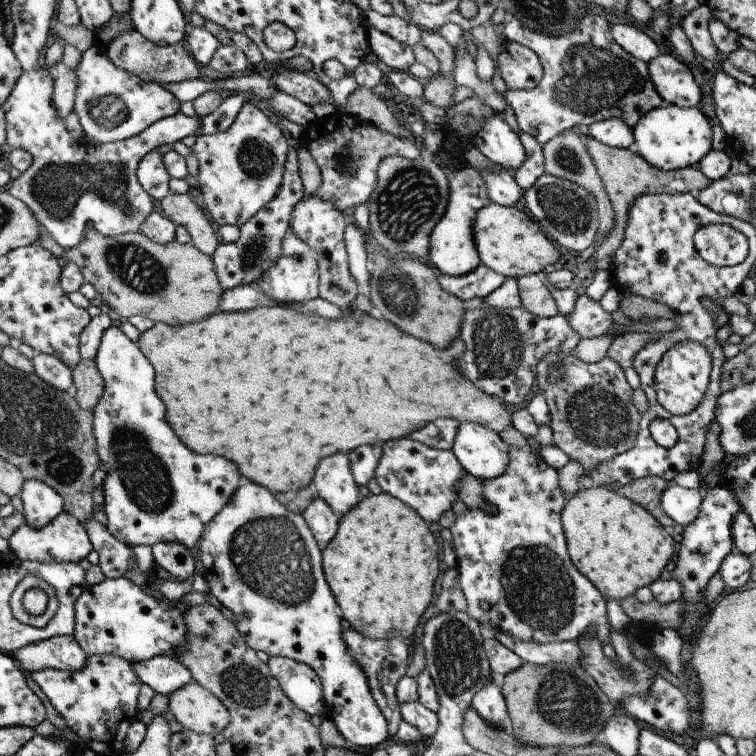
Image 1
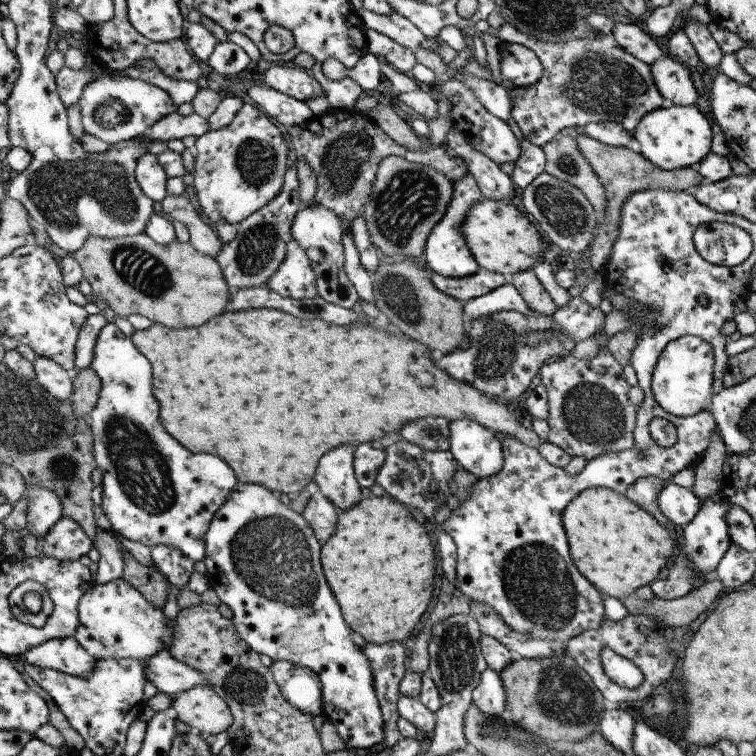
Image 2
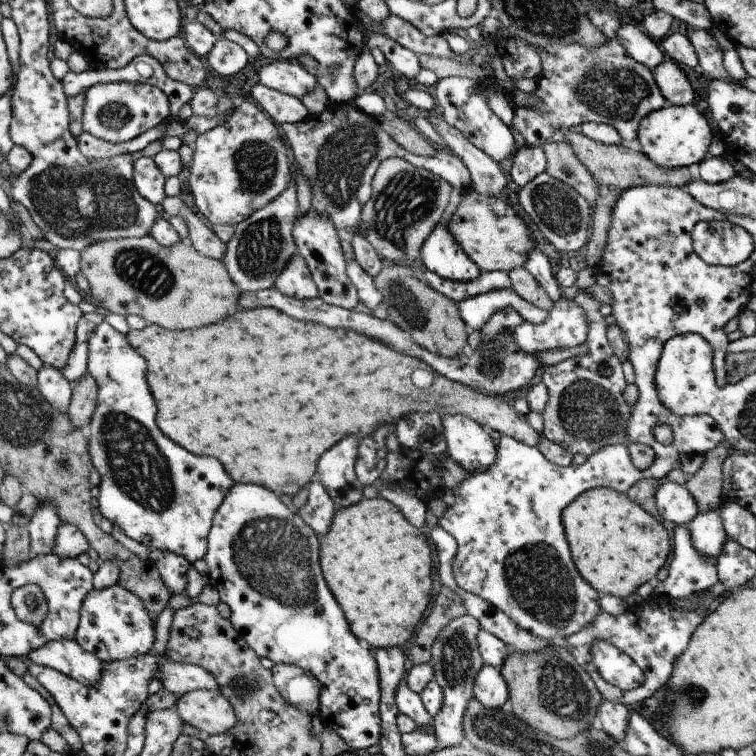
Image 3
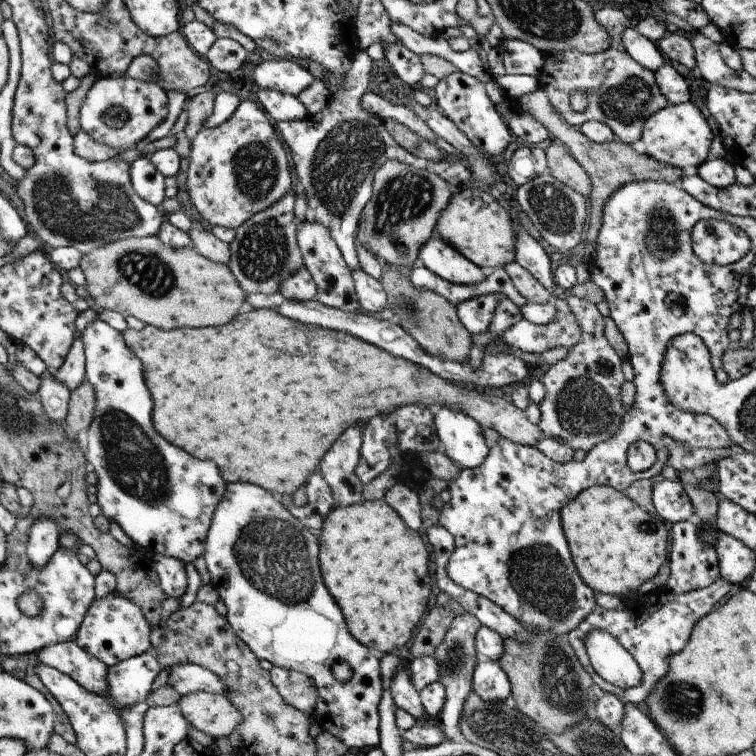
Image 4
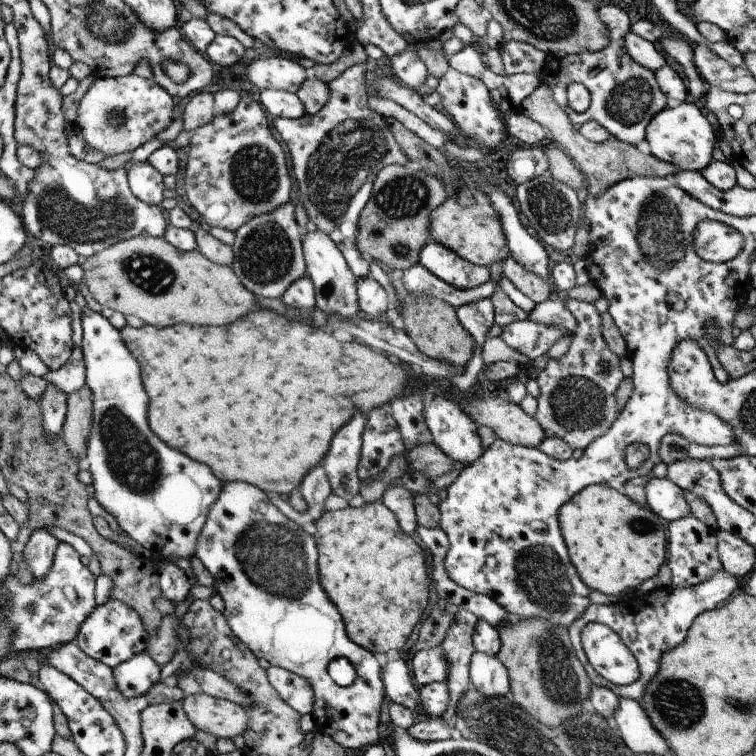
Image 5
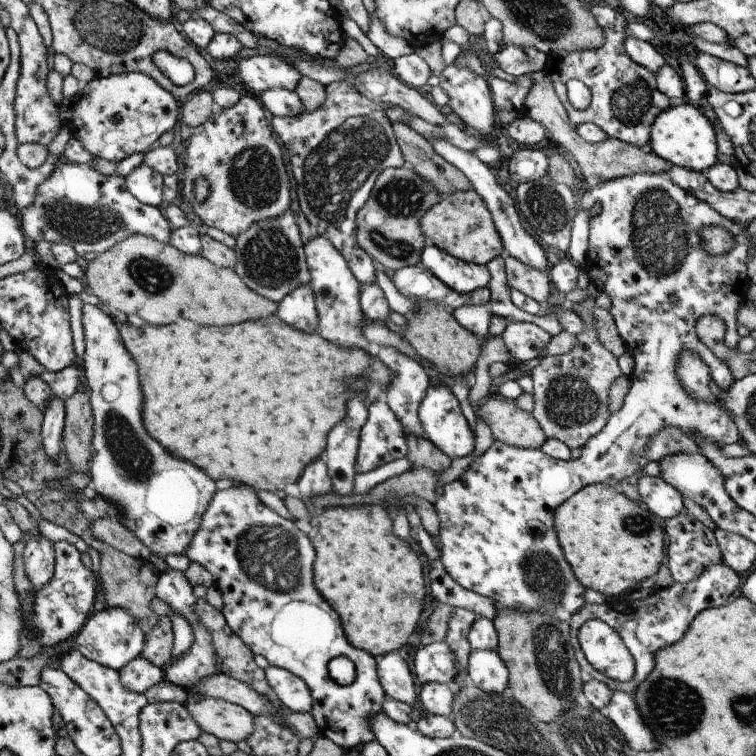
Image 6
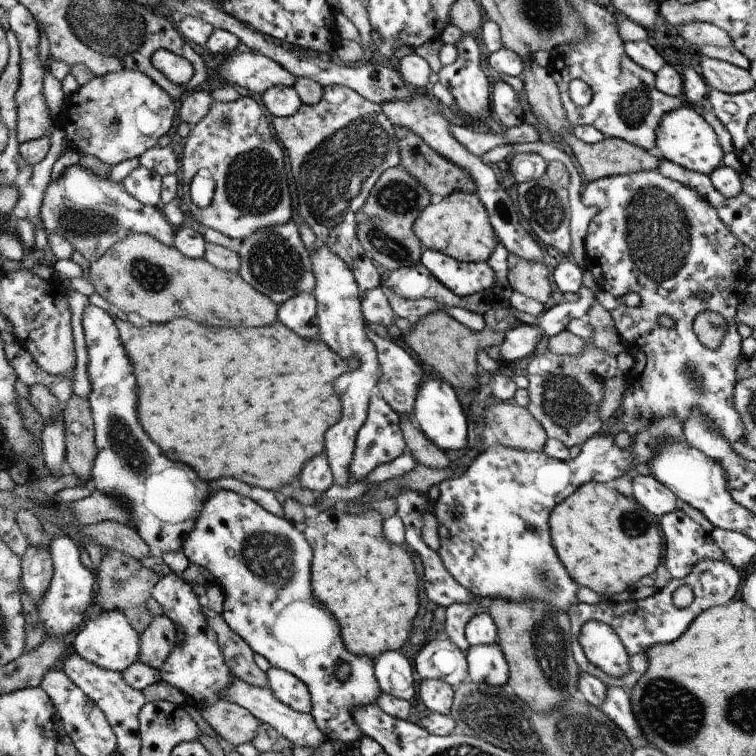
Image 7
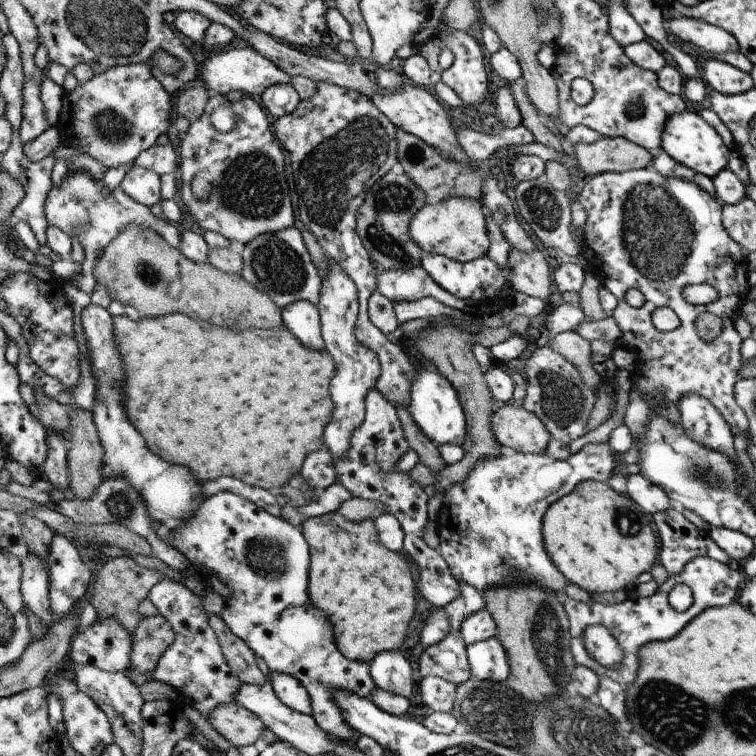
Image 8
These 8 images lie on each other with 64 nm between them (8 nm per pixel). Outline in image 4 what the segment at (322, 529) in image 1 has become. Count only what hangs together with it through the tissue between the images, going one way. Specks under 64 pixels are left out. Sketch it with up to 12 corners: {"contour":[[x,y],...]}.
{"contour":[[315,471],[303,487],[304,507],[284,508],[306,528],[320,530],[335,506],[330,486]]}

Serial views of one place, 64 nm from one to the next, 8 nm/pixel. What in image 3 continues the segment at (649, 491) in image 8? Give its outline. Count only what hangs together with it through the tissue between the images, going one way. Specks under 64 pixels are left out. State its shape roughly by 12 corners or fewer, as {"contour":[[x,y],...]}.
{"contour":[[663,480],[655,502],[661,519],[688,526],[699,514],[692,494]]}

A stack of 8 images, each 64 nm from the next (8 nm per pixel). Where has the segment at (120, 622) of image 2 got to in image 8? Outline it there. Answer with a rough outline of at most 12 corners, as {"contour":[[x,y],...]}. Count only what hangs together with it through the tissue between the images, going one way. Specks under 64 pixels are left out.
{"contour":[[116,618],[77,633],[68,656],[76,666],[124,671],[134,635]]}

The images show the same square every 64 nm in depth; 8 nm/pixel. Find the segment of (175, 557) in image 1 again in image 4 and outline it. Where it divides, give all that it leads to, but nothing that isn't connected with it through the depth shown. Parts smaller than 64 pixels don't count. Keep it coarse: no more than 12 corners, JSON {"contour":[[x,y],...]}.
{"contour":[[153,553],[166,598],[181,599],[188,588],[185,563]]}

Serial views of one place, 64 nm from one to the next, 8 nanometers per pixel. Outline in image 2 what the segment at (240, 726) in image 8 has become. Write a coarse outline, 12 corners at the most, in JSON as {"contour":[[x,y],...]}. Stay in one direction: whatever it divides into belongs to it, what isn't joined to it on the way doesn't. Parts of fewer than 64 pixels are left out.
{"contour":[[207,686],[180,692],[172,712],[205,736],[235,722],[226,700]]}

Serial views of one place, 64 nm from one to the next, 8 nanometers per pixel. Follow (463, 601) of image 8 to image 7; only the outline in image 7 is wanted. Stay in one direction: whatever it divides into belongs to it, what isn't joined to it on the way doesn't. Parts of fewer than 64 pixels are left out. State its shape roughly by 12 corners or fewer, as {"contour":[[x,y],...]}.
{"contour":[[480,597],[445,613],[445,638],[464,655],[466,626],[480,611]]}

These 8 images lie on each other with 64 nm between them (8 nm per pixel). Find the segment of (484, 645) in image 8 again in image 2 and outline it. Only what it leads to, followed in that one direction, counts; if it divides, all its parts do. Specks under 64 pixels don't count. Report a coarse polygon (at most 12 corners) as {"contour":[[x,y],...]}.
{"contour":[[487,667],[474,690],[473,704],[501,716],[507,693],[498,673]]}

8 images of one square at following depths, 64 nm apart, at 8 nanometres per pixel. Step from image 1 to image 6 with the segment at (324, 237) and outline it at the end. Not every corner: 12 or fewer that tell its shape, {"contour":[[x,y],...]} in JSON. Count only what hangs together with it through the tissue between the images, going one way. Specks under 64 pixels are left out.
{"contour":[[324,236],[304,244],[317,333],[364,350],[360,286]]}

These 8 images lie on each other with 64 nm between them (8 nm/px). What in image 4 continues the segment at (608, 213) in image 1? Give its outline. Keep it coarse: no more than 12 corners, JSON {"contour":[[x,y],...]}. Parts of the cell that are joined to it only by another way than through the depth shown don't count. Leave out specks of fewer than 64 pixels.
{"contour":[[561,143],[545,150],[548,173],[590,197],[586,170]]}

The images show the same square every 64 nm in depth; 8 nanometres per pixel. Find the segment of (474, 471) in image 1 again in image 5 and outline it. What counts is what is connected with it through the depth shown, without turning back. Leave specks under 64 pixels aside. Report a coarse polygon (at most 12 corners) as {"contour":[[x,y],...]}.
{"contour":[[429,396],[424,422],[465,466],[485,452],[478,424],[452,398]]}

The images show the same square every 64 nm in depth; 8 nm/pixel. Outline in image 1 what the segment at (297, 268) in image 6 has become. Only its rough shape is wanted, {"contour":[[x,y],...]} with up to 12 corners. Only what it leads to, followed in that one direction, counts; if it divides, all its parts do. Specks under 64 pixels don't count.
{"contour":[[297,145],[276,197],[213,254],[224,291],[258,282],[282,256],[305,197]]}

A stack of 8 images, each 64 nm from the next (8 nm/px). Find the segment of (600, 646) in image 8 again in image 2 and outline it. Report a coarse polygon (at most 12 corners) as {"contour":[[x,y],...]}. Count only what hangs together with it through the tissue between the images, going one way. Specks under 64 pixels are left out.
{"contour":[[612,648],[600,654],[604,674],[634,690],[644,676],[636,664]]}

